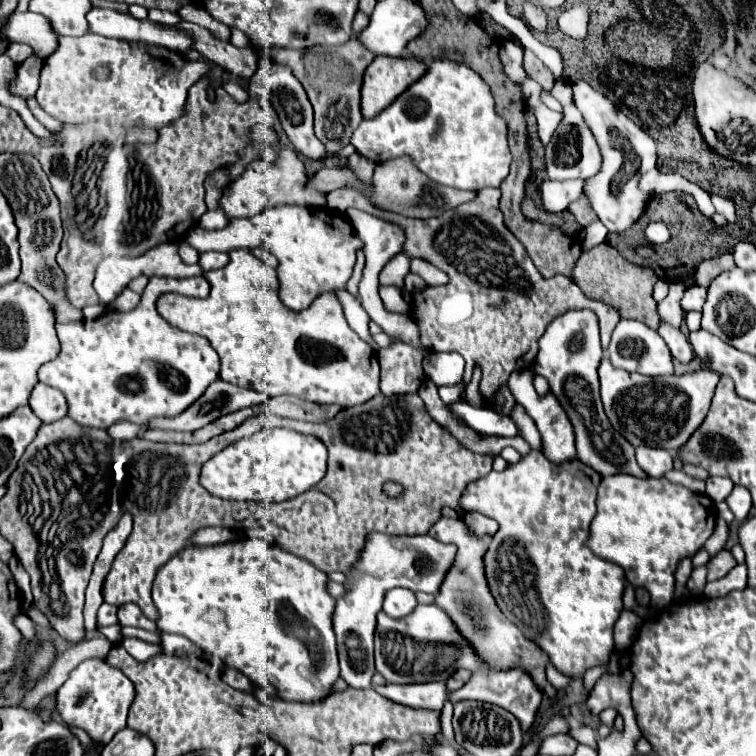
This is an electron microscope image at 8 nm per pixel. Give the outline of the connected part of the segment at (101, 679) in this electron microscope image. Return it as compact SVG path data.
M87 659L71 671L69 679L57 691L57 709L67 725L83 729L93 741L105 745L121 727L127 725L127 711L135 699L131 679L117 667L109 667L103 659Z

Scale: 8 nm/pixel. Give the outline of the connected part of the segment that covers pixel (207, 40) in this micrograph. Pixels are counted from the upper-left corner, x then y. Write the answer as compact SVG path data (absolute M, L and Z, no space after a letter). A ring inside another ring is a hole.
M180 22L173 27L192 37L194 35L191 48L199 51L205 61L211 61L237 77L251 77L257 69L257 51L253 47L237 49L229 41L215 39L209 31L193 23Z

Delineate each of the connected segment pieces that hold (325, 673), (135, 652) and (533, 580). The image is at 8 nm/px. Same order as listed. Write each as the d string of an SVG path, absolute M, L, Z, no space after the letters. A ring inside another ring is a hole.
M263 539L191 547L157 571L153 583L153 601L159 609L157 627L159 631L185 635L209 655L239 669L251 683L273 685L279 699L315 703L329 697L333 683L339 679L339 659L331 623L335 599L325 589L327 581L327 575L309 565L309 561L277 545L269 547Z
M125 637L121 641L121 645L125 647L125 651L135 657L137 661L147 661L151 657L155 657L157 653L161 653L161 645L155 645L155 643L147 643L147 641L141 641L141 639L133 639L133 637Z
M531 449L519 463L513 463L509 465L505 471L497 473L497 471L491 471L487 477L479 479L477 483L471 483L465 491L463 491L463 499L461 499L461 506L467 512L481 511L489 517L493 517L497 523L499 523L499 531L493 535L493 543L489 545L487 553L485 553L485 573L487 573L487 579L489 579L489 587L493 591L493 597L497 599L497 605L501 607L503 615L513 623L517 625L523 635L531 641L535 641L551 659L551 663L555 665L557 671L569 675L569 677L581 677L589 667L595 667L595 665L603 665L609 661L609 655L613 653L615 649L615 643L613 643L613 625L615 621L619 619L621 615L621 609L623 609L623 603L621 603L621 595L623 595L623 589L625 589L625 573L621 571L621 567L617 567L615 563L611 561L605 561L601 557L597 557L589 547L587 547L587 539L589 539L589 525L597 513L595 509L595 497L597 497L597 487L601 483L601 475L597 471L593 471L589 465L581 463L581 461L569 461L569 463L561 463L561 465L555 465L551 463L545 455L541 455L541 451L535 451Z

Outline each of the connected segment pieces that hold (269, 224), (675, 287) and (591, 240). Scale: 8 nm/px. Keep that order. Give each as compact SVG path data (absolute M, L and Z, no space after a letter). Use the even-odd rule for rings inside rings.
M277 205L265 207L251 219L229 223L219 231L205 231L201 227L189 229L187 243L197 251L231 251L233 247L267 247L277 259L279 299L291 311L303 311L323 292L345 290L353 273L357 251L363 241L353 231L353 225L331 209L303 207L303 205Z
M673 283L669 287L669 295L659 303L659 315L661 315L661 319L665 319L673 327L679 327L681 321L683 321L683 317L685 317L685 311L681 309L683 291L685 291L683 285Z
M597 219L597 221L593 221L589 227L585 227L585 229L579 233L579 237L581 237L583 249L587 249L587 247L591 247L591 245L597 245L597 243L603 243L603 241L605 241L605 237L607 237L607 227Z

